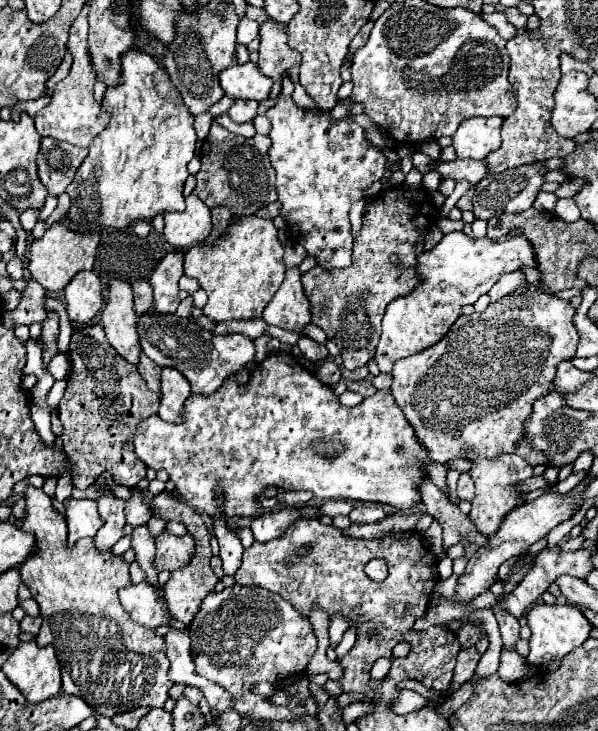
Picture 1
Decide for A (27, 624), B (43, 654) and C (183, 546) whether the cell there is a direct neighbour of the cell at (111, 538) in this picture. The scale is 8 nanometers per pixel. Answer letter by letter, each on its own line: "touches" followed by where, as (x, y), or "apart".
A: apart
B: apart
C: apart

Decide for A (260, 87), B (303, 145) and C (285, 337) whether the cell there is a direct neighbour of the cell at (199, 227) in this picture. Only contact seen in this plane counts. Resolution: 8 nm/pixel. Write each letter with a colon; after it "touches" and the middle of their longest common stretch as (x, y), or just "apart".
A: apart
B: apart
C: apart

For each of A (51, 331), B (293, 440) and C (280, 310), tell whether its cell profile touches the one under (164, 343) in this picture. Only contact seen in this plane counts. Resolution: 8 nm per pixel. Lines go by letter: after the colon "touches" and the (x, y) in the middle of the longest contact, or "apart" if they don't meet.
A: apart
B: touches (216, 389)
C: apart

